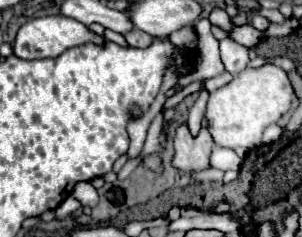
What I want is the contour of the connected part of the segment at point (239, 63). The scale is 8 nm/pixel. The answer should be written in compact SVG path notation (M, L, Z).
M232 38L222 40L220 52L222 52L222 62L224 62L226 70L232 72L232 74L242 72L242 70L248 66L248 62L250 62L250 58L248 58L248 52L250 52L250 50L248 50L246 46L234 42Z

